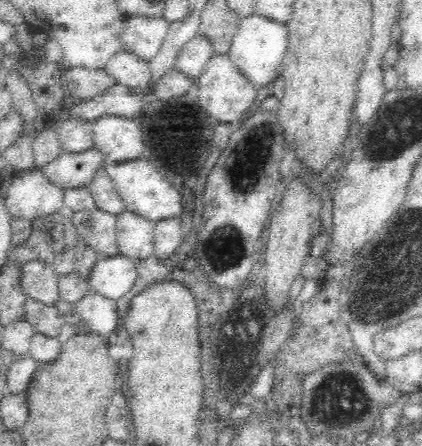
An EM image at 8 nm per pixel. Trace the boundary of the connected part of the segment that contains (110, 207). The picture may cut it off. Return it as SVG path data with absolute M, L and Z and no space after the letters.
M100 164L93 172L87 187L94 197L97 208L118 216L125 210L124 203L117 193L116 187L108 174L106 167Z

